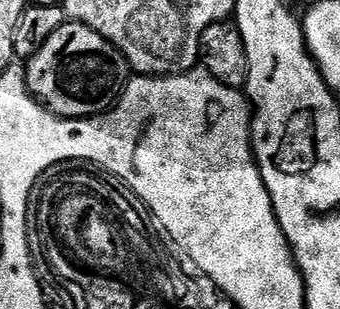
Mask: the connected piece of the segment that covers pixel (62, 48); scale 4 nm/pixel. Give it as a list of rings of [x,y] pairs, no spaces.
[[[65,22],[27,61],[26,79],[33,96],[49,112],[66,120],[83,120],[109,111],[119,101],[128,87],[130,69],[128,60],[102,34],[85,24]]]

